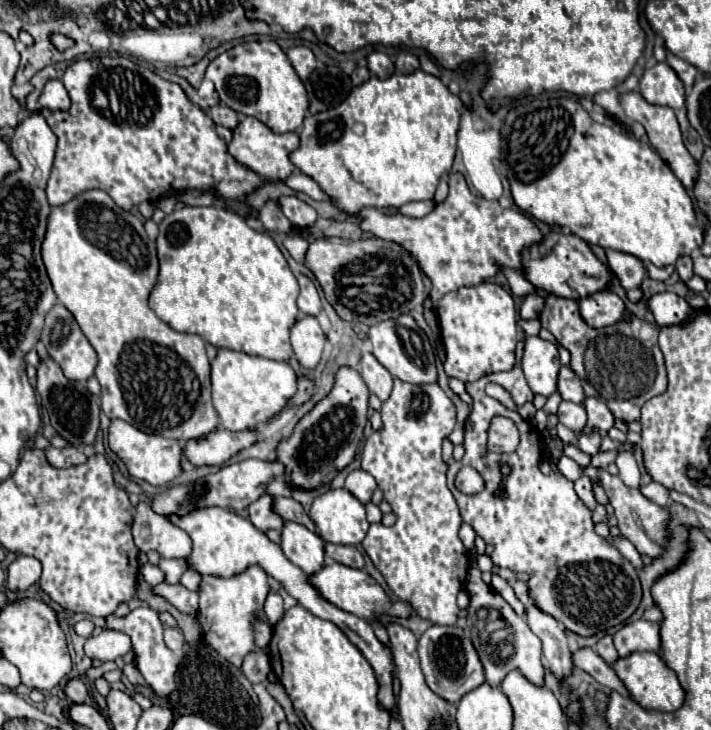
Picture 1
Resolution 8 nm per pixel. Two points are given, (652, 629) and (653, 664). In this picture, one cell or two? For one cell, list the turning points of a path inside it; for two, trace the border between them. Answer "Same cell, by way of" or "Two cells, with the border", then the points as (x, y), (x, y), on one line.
Two cells, with the border (619, 657), (627, 658), (630, 654), (639, 651), (661, 653)

